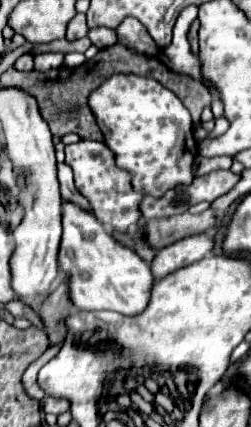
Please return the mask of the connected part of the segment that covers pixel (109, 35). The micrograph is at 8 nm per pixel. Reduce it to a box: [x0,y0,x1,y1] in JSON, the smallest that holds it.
[88,26,116,48]

